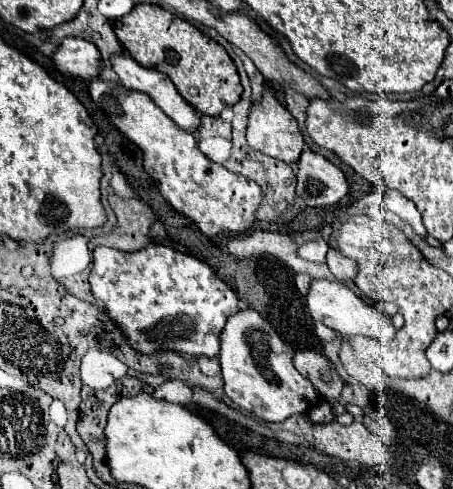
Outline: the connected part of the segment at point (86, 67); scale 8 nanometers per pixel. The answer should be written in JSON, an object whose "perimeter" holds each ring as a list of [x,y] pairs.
{"perimeter":[[[67,38],[61,42],[59,50],[53,54],[57,70],[71,78],[91,80],[101,72],[101,54],[95,44],[83,38]]]}

